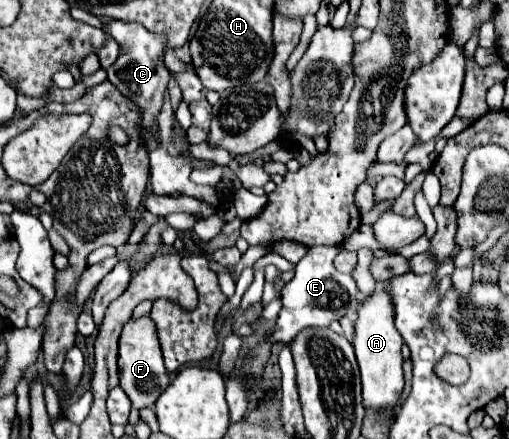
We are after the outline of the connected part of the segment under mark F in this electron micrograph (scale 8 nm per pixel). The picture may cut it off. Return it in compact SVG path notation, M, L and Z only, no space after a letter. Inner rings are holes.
M148 315L124 323L120 335L118 375L120 375L120 387L130 397L134 409L152 407L156 399L164 393L164 389L170 385L170 377L164 367L164 359L160 351L160 341L156 339L156 325L152 323L152 319L148 319Z

